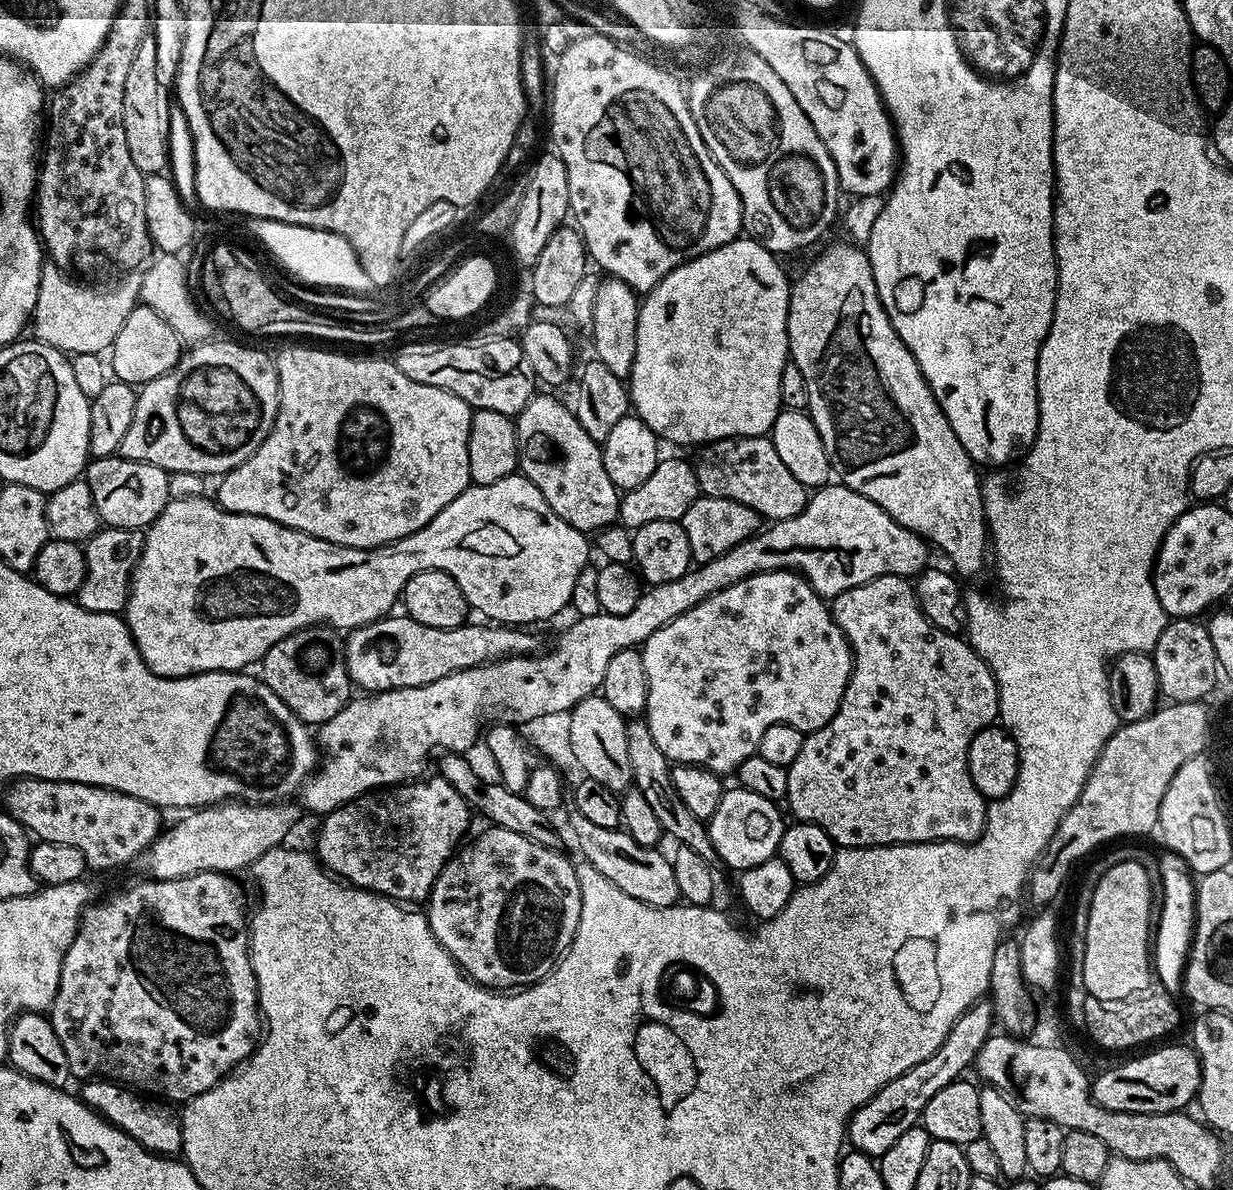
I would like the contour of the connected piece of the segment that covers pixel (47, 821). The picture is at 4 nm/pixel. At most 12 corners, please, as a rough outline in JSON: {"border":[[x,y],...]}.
{"border":[[11,781],[6,811],[37,841],[120,868],[161,809],[78,782]]}

